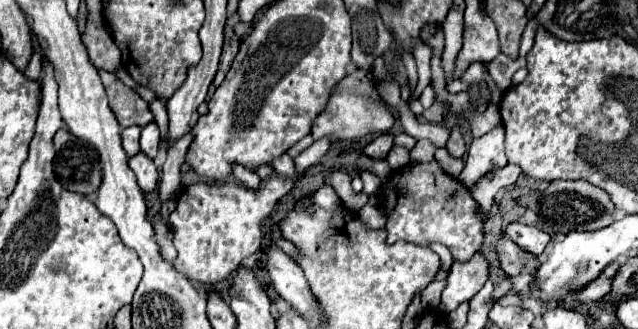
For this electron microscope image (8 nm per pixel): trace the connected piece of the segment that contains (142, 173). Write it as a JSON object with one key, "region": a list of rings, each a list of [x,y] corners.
{"region":[[[138,153],[136,157],[130,159],[130,169],[134,171],[136,179],[138,179],[138,185],[144,193],[152,193],[158,185],[158,171],[156,171],[156,165],[152,159],[148,159],[146,155]]]}

